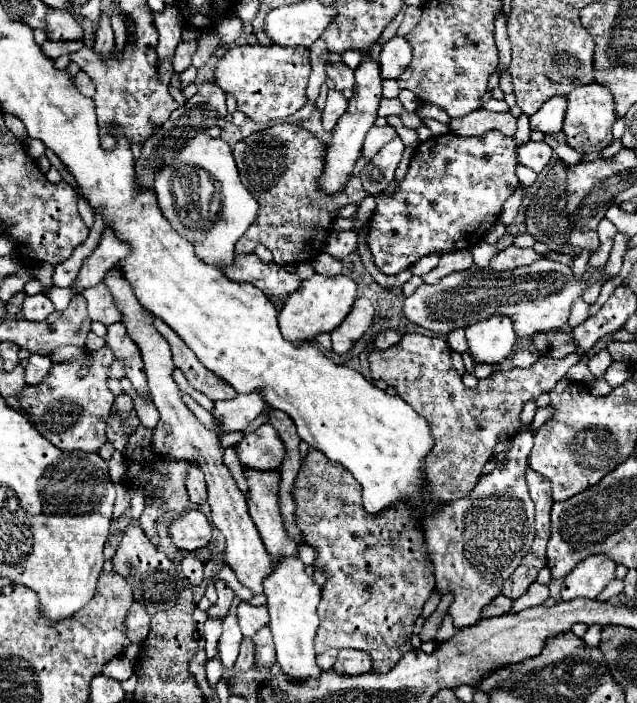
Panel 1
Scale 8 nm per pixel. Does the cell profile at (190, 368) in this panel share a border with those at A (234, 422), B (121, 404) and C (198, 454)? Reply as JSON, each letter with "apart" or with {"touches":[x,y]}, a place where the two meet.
{"A":{"touches":[226,399]},"B":"apart","C":{"touches":[166,341]}}

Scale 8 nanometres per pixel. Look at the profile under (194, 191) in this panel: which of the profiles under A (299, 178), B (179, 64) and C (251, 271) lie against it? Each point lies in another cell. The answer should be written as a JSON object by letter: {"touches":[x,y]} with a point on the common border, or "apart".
{"A":{"touches":[251,196]},"B":"apart","C":{"touches":[231,263]}}

